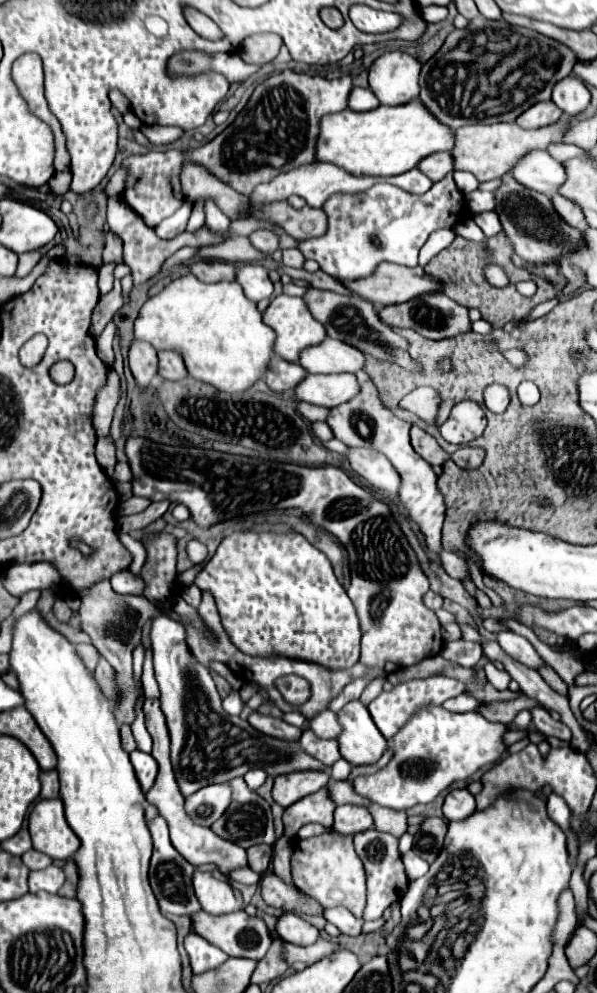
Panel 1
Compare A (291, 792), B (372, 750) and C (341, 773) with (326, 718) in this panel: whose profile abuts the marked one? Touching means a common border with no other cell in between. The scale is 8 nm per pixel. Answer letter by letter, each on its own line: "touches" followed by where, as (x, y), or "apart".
A: apart
B: touches (340, 723)
C: apart

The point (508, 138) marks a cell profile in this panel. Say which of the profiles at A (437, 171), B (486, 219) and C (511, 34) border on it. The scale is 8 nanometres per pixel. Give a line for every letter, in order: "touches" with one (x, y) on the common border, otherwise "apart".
A: touches (453, 160)
B: apart
C: touches (483, 123)

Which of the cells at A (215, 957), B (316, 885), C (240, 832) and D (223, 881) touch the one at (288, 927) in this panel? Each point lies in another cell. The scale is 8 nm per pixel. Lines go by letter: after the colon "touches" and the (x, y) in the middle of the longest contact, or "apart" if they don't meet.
A: apart
B: apart
C: apart
D: apart

